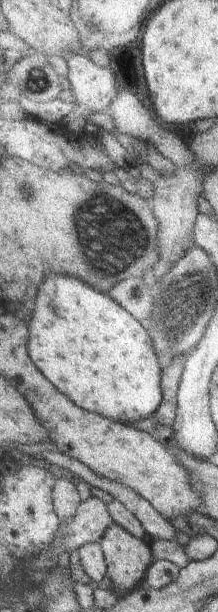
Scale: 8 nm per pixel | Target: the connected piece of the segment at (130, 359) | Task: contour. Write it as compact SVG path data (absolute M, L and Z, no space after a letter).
M52 271L52 277L48 277L41 284L41 290L34 304L28 307L26 320L30 330L30 358L33 359L33 363L41 370L41 373L44 374L62 394L65 394L73 403L76 403L78 407L124 424L146 419L149 416L154 416L154 413L158 412L158 407L160 407L163 401L161 383L163 370L160 369L160 363L158 363L158 357L156 357L156 351L154 351L154 343L152 339L150 339L148 331L144 329L144 325L142 325L129 310L122 307L118 301L114 301L112 295L103 293L101 290L96 289L96 287L92 287L90 283L84 285L84 283L80 283L80 281L74 281L74 279L68 279L68 277L62 277L62 275L58 277L58 273Z

